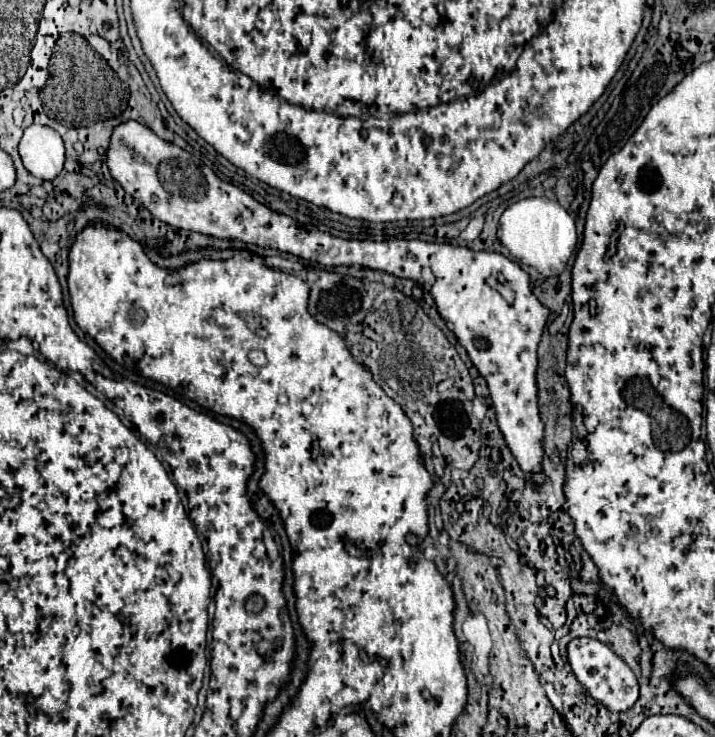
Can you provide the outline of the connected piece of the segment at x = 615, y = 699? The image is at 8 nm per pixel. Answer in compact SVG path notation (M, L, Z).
M575 638L567 646L567 658L573 668L577 680L585 686L585 690L607 710L611 712L627 712L639 698L639 684L633 676L631 668L603 642L595 638Z

